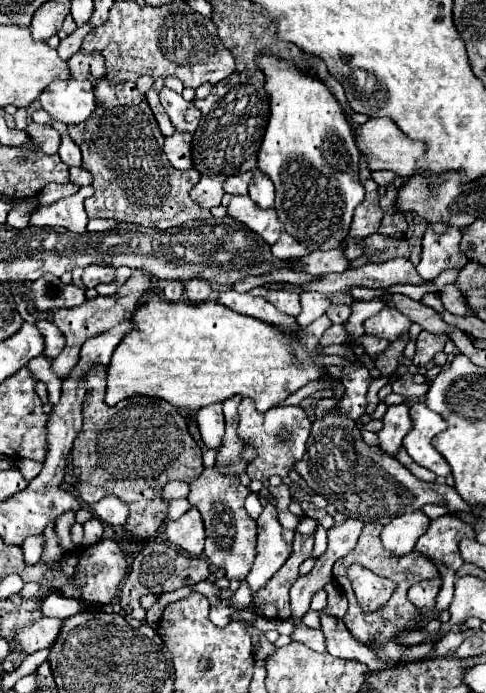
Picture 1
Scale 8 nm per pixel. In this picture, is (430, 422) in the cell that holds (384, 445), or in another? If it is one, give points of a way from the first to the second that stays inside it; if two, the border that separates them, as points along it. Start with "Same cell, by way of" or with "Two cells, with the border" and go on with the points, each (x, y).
Two cells, with the border (403, 447), (405, 435), (413, 428), (413, 422), (409, 415), (410, 406)

